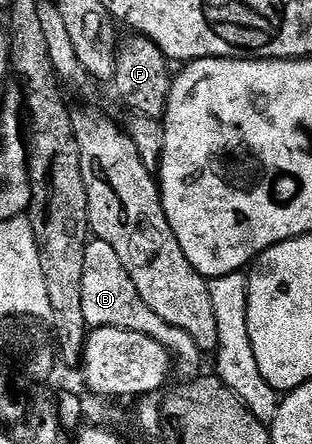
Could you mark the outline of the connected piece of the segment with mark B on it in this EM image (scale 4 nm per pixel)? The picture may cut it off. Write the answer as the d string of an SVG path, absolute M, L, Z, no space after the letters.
M93 237L88 240L83 262L82 281L83 317L90 328L118 327L131 329L135 333L143 333L155 341L159 341L175 356L176 362L185 367L197 367L203 359L203 352L197 348L195 341L183 333L183 329L175 329L175 325L167 325L159 313L151 313L147 305L139 297L139 289L135 289L135 281L123 269L123 261L115 254L115 249L107 245L107 241Z

